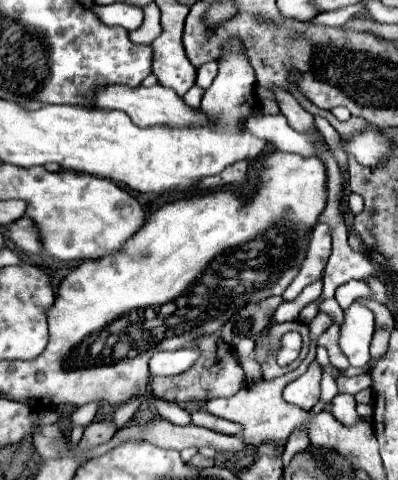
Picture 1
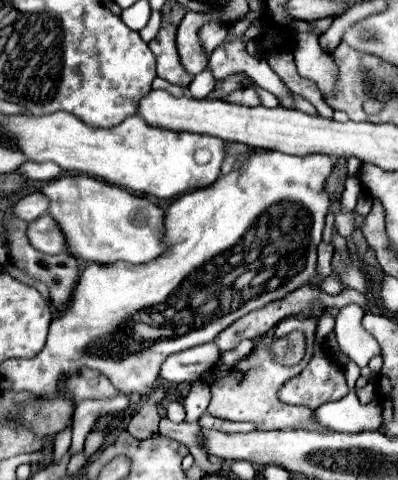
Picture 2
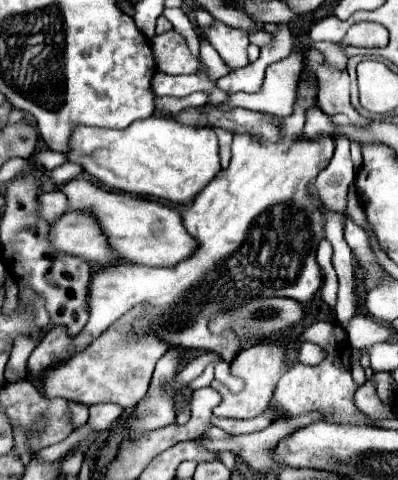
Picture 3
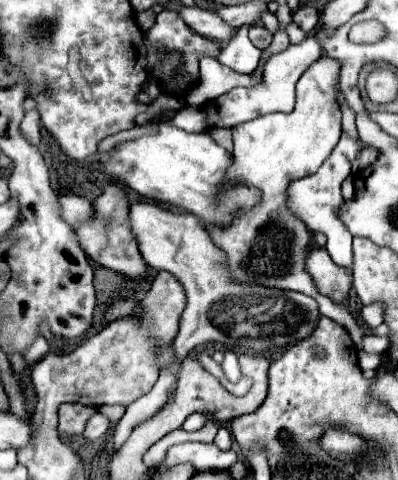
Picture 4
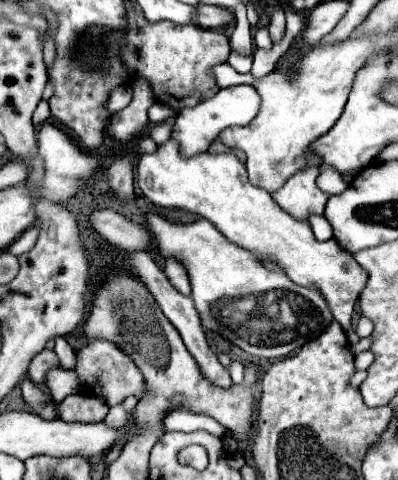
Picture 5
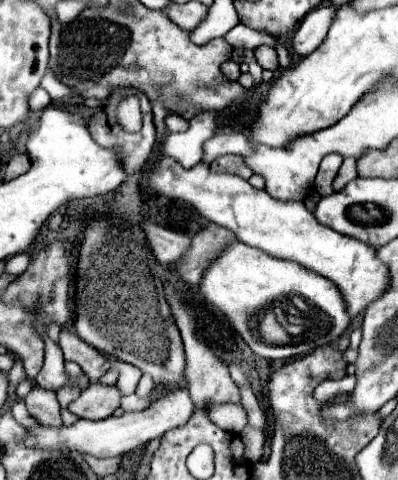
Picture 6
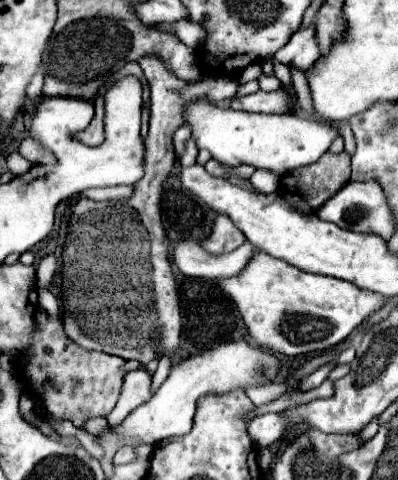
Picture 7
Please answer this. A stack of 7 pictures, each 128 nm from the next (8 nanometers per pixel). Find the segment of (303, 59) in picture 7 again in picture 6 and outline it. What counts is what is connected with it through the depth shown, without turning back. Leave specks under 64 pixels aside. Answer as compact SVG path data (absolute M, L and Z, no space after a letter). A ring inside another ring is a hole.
M318 6L314 8L312 12L308 12L308 16L304 16L300 28L296 30L294 34L294 50L300 54L300 56L308 56L310 52L314 52L320 42L324 40L324 36L328 34L328 28L332 24L336 16L336 8L334 6ZM238 23L224 38L233 49L248 48L254 50L263 44L268 44L273 48L276 45L276 39L274 37L255 31L242 23Z

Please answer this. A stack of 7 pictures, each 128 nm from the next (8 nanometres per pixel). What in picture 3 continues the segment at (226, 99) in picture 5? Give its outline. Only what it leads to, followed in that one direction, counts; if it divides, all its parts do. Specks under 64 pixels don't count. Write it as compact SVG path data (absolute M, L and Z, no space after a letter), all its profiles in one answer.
M296 50L288 58L268 66L260 92L232 94L226 104L220 104L220 108L238 106L238 108L248 108L256 112L268 112L280 118L290 116L294 112L296 88L298 88L302 70L304 70L304 56L302 56L302 50Z

